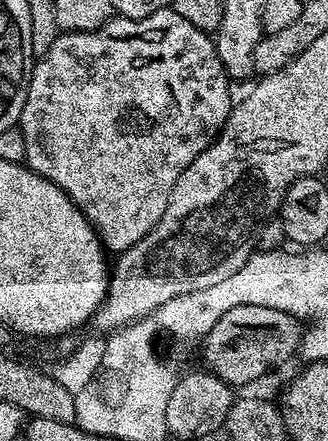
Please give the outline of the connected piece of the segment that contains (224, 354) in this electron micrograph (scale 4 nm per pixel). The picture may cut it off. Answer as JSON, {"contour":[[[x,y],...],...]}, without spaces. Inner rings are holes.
{"contour":[[[239,305],[231,313],[223,313],[219,321],[210,329],[203,340],[201,355],[205,358],[204,366],[218,375],[222,381],[234,389],[240,389],[244,383],[253,383],[260,375],[265,375],[276,363],[285,363],[294,354],[298,354],[301,345],[303,327],[293,316],[279,309],[267,309],[263,305]]]}

